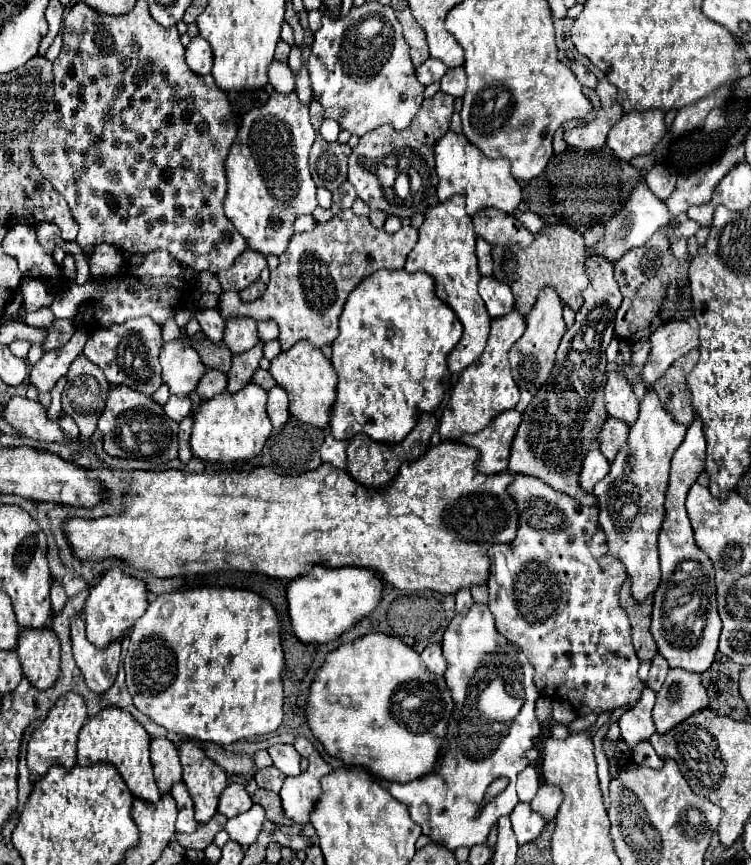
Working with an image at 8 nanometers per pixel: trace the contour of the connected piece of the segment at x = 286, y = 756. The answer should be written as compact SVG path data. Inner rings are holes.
M275 744L267 748L273 766L277 770L281 770L285 776L299 776L301 768L299 768L299 760L301 756L297 754L297 750L291 744Z

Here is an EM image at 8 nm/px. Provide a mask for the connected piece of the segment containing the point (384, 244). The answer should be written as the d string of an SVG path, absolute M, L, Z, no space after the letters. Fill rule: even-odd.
M345 210L343 218L333 216L329 222L317 224L311 232L293 234L287 250L279 256L279 266L275 270L271 270L271 280L261 298L245 304L245 302L239 302L237 292L231 292L231 294L223 292L219 296L219 310L225 318L227 316L251 316L257 322L273 318L281 330L279 332L281 350L291 348L297 340L303 340L303 338L309 340L311 344L315 344L317 348L321 348L323 344L331 344L335 340L337 320L339 320L339 314L343 310L343 304L345 304L349 292L363 278L367 278L369 274L373 274L379 268L393 268L393 270L403 268L407 254L413 250L413 246L417 242L417 232L419 230L415 226L403 226L399 232L387 234L383 228L375 228L367 216L355 216L351 210Z

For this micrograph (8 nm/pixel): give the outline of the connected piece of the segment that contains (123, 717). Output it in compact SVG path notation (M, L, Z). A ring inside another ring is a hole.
M111 706L101 710L97 716L89 718L83 724L77 742L77 764L91 766L95 762L111 762L137 798L143 798L147 802L157 802L161 798L161 792L153 780L153 768L149 760L149 740L151 738L145 732L145 728L129 712Z

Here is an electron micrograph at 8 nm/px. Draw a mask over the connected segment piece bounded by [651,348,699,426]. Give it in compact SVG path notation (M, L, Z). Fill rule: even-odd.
M691 350L689 354L685 354L683 358L677 358L671 368L667 370L667 374L663 376L663 380L659 380L655 386L651 386L651 390L655 390L661 398L661 402L667 406L667 410L671 410L671 414L675 414L675 418L679 418L681 424L689 426L693 420L693 408L691 408L691 392L687 386L687 376L693 370L693 366L699 360L699 350Z

